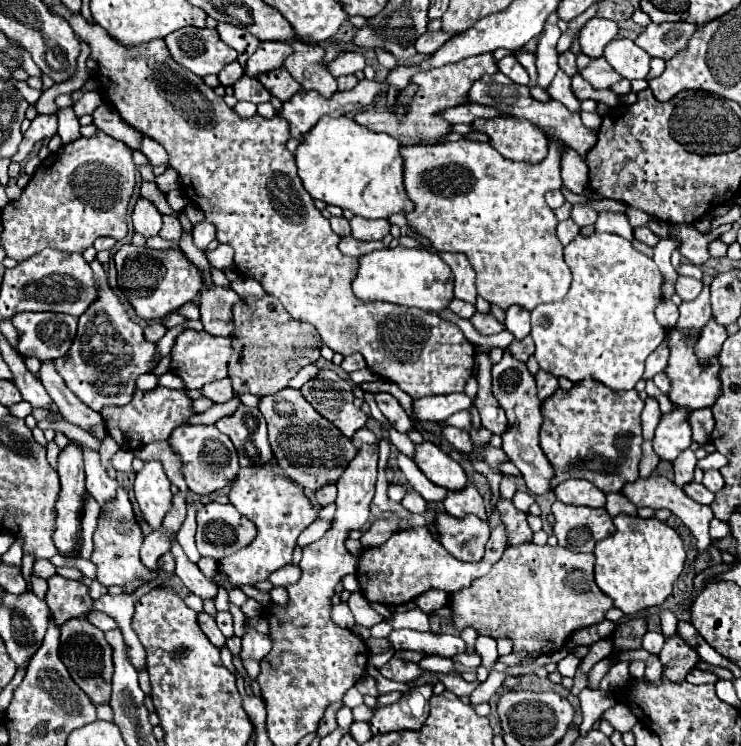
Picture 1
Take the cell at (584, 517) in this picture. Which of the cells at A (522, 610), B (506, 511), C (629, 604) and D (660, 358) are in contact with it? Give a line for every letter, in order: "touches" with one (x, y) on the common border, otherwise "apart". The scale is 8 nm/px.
A: touches (574, 551)
B: apart
C: touches (607, 536)
D: apart

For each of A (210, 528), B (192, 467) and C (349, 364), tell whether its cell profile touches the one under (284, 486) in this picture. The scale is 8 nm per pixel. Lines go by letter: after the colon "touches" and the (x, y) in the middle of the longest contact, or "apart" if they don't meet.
A: touches (254, 533)
B: touches (235, 475)
C: apart

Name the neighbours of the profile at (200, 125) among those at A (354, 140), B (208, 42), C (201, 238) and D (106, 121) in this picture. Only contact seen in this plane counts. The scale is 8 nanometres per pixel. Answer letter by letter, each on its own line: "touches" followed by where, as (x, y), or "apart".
A: touches (301, 179)
B: touches (180, 63)
C: touches (214, 226)
D: touches (122, 117)

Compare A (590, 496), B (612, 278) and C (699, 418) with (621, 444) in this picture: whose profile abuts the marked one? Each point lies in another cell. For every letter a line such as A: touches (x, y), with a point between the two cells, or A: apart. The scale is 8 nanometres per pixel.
A: touches (583, 479)
B: touches (603, 386)
C: apart

